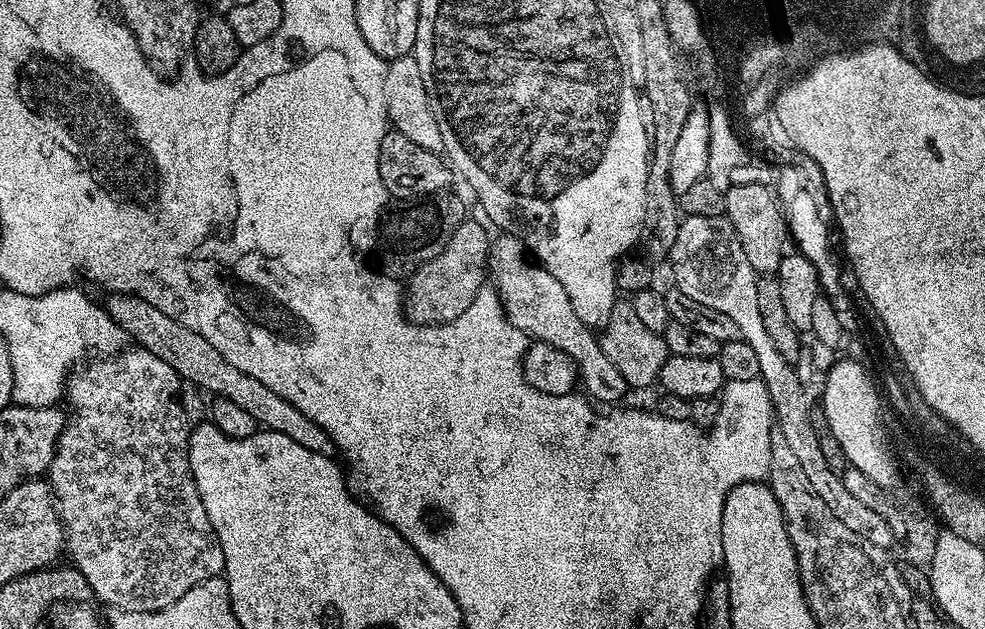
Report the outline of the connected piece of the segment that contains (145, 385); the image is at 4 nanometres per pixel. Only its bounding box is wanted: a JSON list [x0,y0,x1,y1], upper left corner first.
[46,346,224,612]

